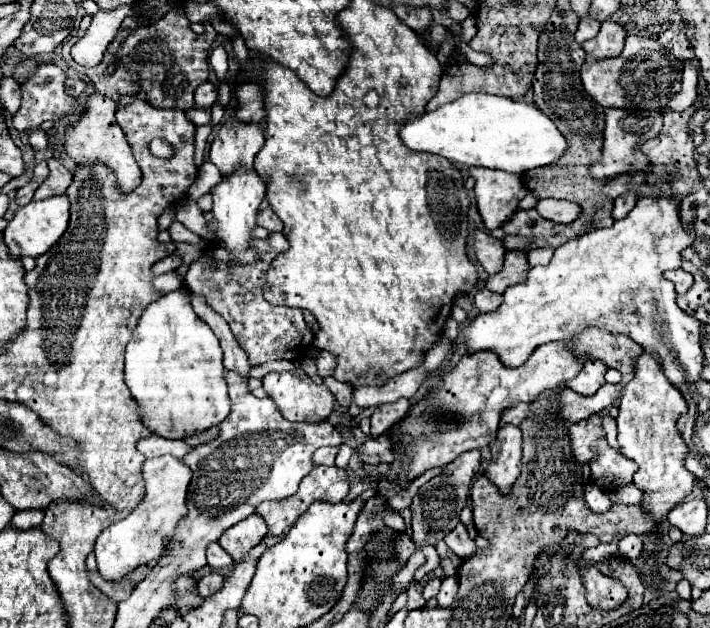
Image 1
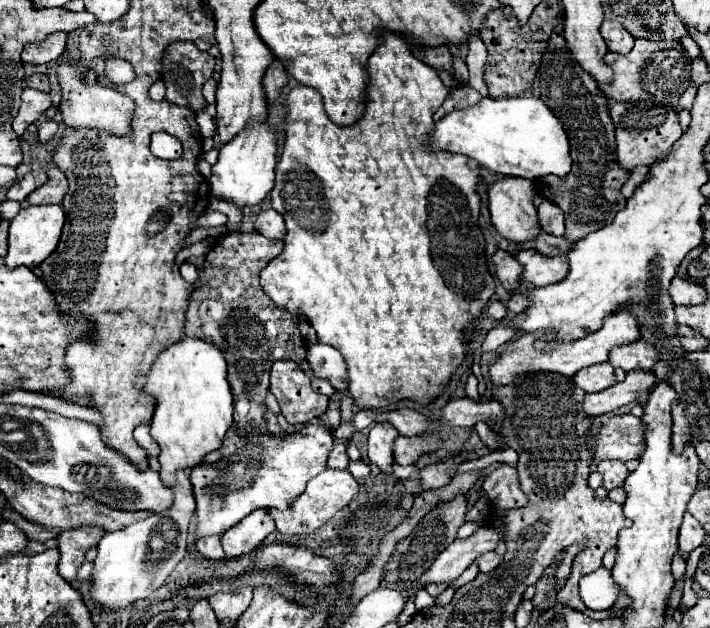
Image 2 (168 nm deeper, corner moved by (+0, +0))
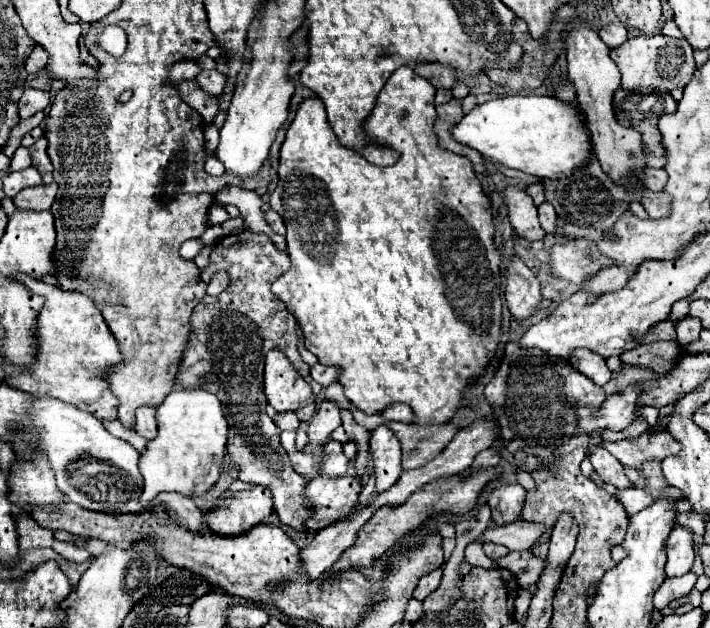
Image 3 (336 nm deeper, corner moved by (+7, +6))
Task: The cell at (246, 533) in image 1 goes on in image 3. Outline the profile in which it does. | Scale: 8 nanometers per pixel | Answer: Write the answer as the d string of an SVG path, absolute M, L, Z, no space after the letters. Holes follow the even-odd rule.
M254 486L246 492L236 492L228 504L220 504L216 512L208 512L208 528L218 536L240 536L254 526L266 522L272 514L272 494L268 488Z

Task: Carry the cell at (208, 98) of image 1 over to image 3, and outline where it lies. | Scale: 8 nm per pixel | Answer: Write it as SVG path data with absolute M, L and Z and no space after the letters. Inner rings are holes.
M204 70L196 76L196 82L200 84L200 88L204 88L208 94L212 96L220 96L224 86L226 86L226 76L220 74L218 70Z

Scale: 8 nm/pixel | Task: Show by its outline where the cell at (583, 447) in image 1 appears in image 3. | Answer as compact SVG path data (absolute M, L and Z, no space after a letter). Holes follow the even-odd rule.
M646 430L638 438L626 438L618 442L602 442L600 448L606 448L612 456L616 456L624 466L640 468L648 456L656 456L656 460L662 460L664 456L672 456L672 452L680 452L680 444L668 436L664 430Z

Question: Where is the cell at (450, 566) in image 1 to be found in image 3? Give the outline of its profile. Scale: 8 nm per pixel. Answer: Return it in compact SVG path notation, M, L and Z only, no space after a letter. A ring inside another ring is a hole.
M516 520L504 526L490 524L474 542L502 544L508 550L528 550L538 540L538 536L542 536L542 532L544 528L540 528L540 524L528 524L528 522Z

